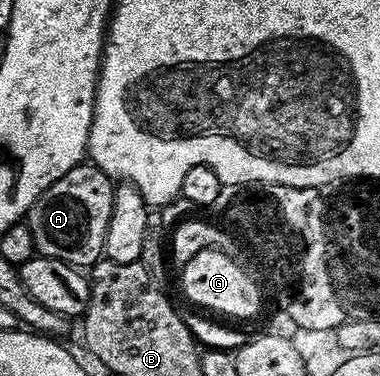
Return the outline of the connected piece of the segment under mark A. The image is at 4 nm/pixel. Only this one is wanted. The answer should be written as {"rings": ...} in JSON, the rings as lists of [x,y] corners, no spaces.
{"rings":[[[92,162],[76,164],[70,172],[63,174],[59,182],[55,182],[29,208],[27,223],[31,234],[35,238],[37,252],[42,256],[59,258],[63,262],[72,264],[74,268],[82,270],[102,259],[105,251],[105,235],[107,222],[111,222],[111,210],[115,195],[114,181],[101,168]]]}

